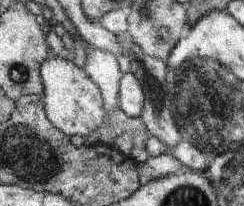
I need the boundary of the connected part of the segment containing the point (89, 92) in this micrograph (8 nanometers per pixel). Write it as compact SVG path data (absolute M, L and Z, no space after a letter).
M54 55L48 62L44 62L43 85L48 86L48 94L41 96L47 117L64 134L83 141L92 130L96 130L98 126L104 127L106 110L102 91L87 72L78 68L78 64L72 64L72 61L62 60L62 57Z

